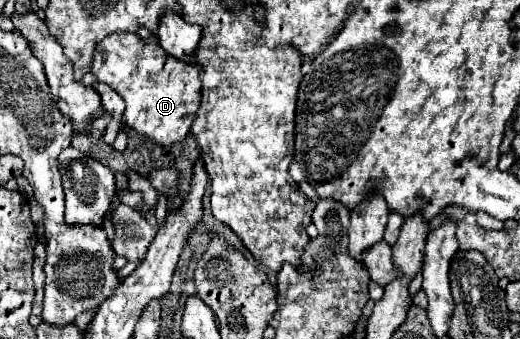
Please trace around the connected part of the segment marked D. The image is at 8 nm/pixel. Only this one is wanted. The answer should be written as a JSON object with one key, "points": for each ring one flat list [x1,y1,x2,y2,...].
{"points":[[111,34,97,44,91,72,125,100,123,124,167,148,187,136,199,110,199,68,193,62,183,62,165,54,155,40,149,46,151,48,147,48,137,34]]}

